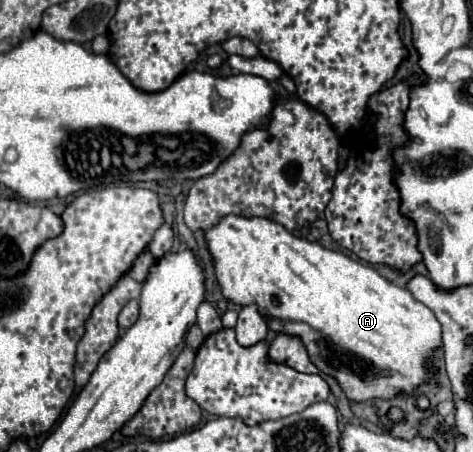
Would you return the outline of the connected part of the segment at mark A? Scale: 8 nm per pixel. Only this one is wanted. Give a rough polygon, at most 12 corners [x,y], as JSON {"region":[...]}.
{"region":[[270,218],[204,232],[226,300],[352,402],[410,394],[430,308]]}

